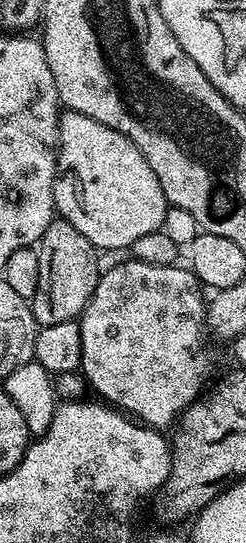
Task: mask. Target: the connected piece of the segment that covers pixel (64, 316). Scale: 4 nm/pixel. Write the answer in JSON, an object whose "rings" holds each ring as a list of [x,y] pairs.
{"rings":[[[53,218],[38,241],[38,290],[30,301],[33,317],[40,328],[76,320],[90,302],[100,281],[102,263],[98,249],[75,226],[63,218]]]}

